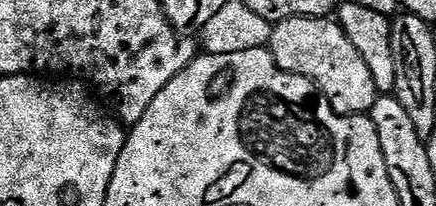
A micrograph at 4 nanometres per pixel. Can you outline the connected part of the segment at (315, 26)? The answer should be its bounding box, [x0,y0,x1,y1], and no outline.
[268,16,380,116]

